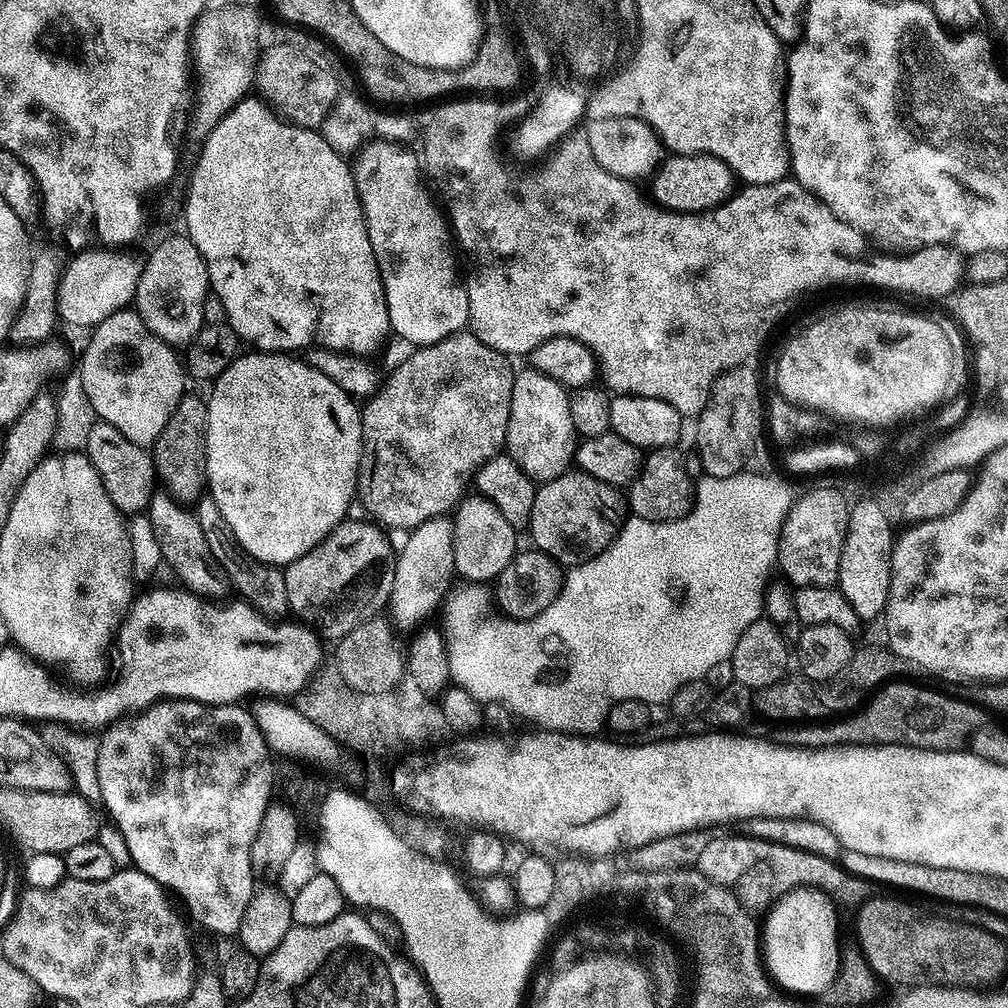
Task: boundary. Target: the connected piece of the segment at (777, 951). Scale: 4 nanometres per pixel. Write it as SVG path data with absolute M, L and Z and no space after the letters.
M793 888L767 911L760 942L762 962L769 977L772 976L778 985L790 991L787 993L821 997L832 988L842 959L836 911L835 901L816 888Z

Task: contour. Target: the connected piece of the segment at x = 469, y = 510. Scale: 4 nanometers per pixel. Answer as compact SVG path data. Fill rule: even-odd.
M479 494L465 495L456 505L450 519L455 575L464 582L495 581L496 577L502 574L502 570L510 566L518 551L517 529L510 522L506 522L506 518L502 518L502 510L498 510L494 502Z

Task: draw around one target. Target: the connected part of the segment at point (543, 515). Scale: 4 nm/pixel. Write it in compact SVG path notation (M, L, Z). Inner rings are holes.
M579 470L563 472L558 478L545 480L537 487L534 506L526 525L532 531L537 549L553 556L561 566L581 564L606 550L620 533L626 519L626 504L615 487L598 482Z

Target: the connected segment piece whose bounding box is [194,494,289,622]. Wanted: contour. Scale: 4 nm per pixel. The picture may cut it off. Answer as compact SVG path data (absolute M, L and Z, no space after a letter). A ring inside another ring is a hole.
M205 494L196 501L194 511L198 518L198 526L202 526L202 534L206 534L206 546L210 546L210 554L217 568L241 592L243 599L251 604L261 616L272 622L280 622L289 615L286 598L286 582L283 571L279 567L262 564L252 559L232 538L226 526L226 518L222 518L222 510L213 502L212 497Z

